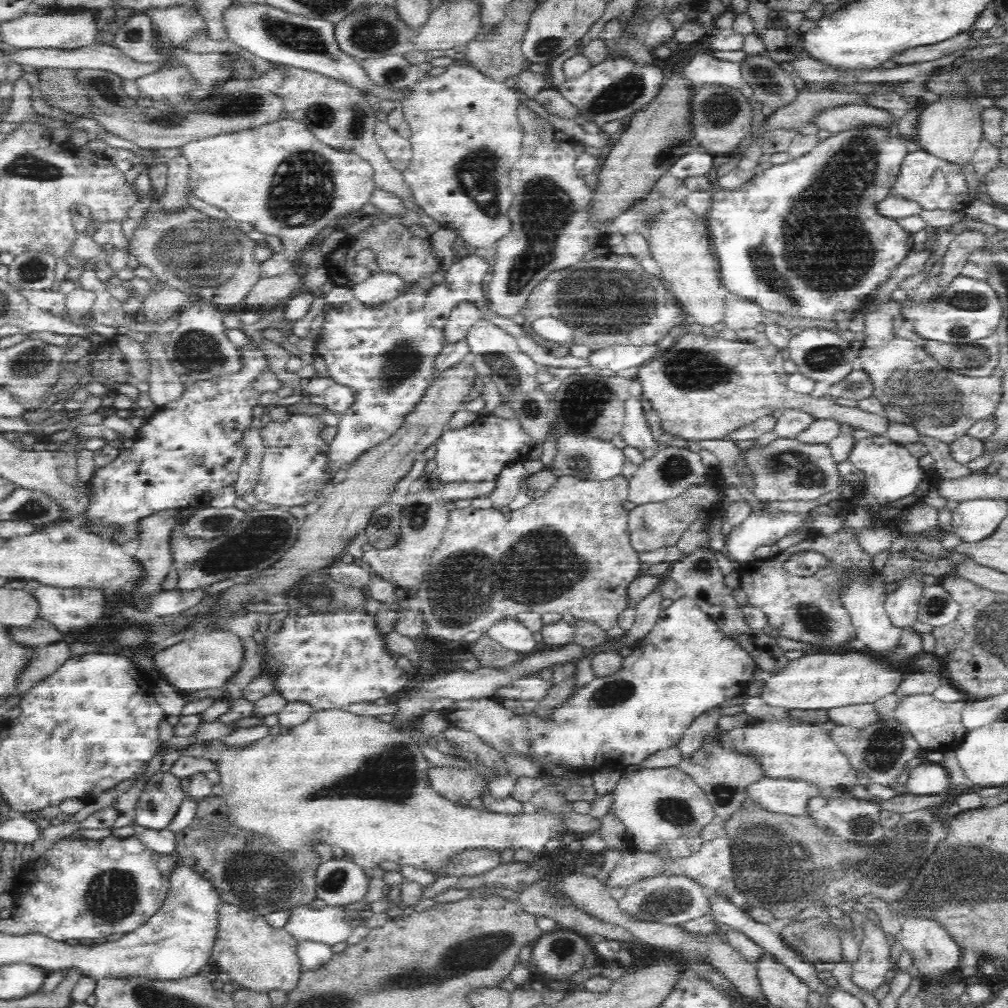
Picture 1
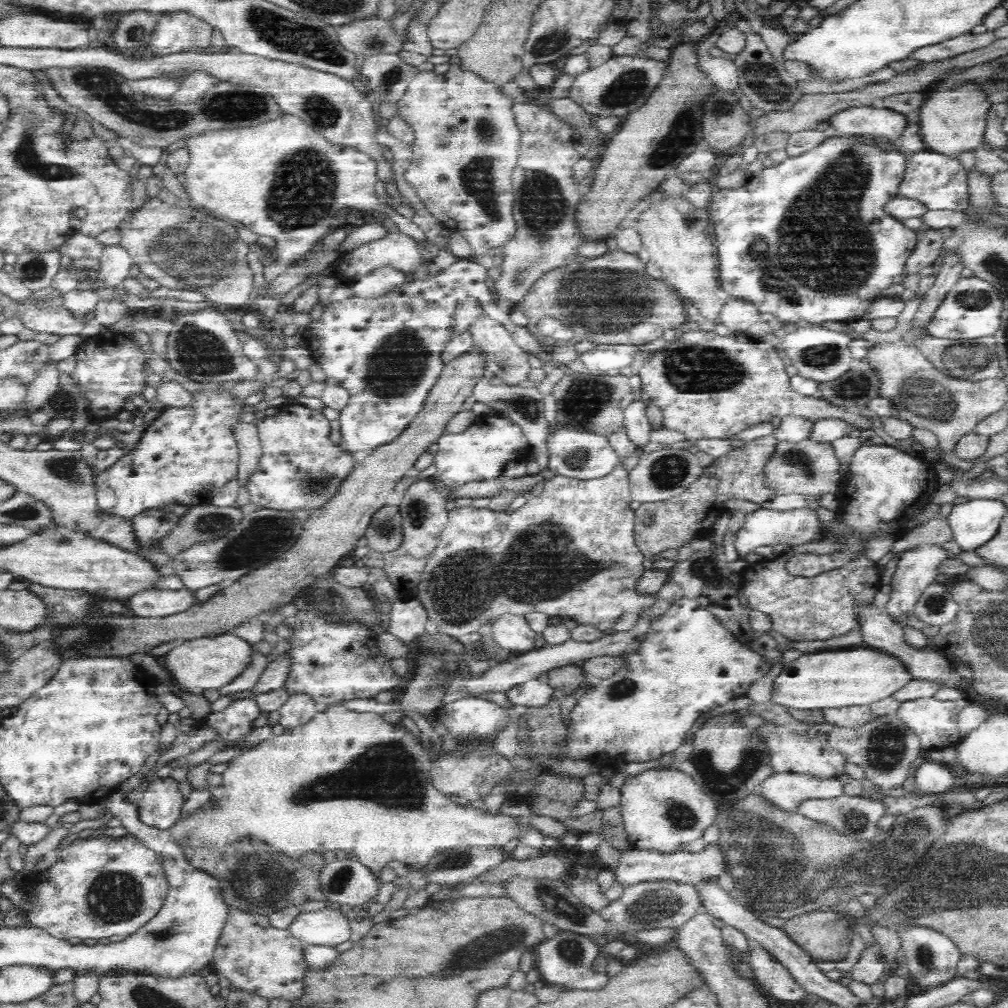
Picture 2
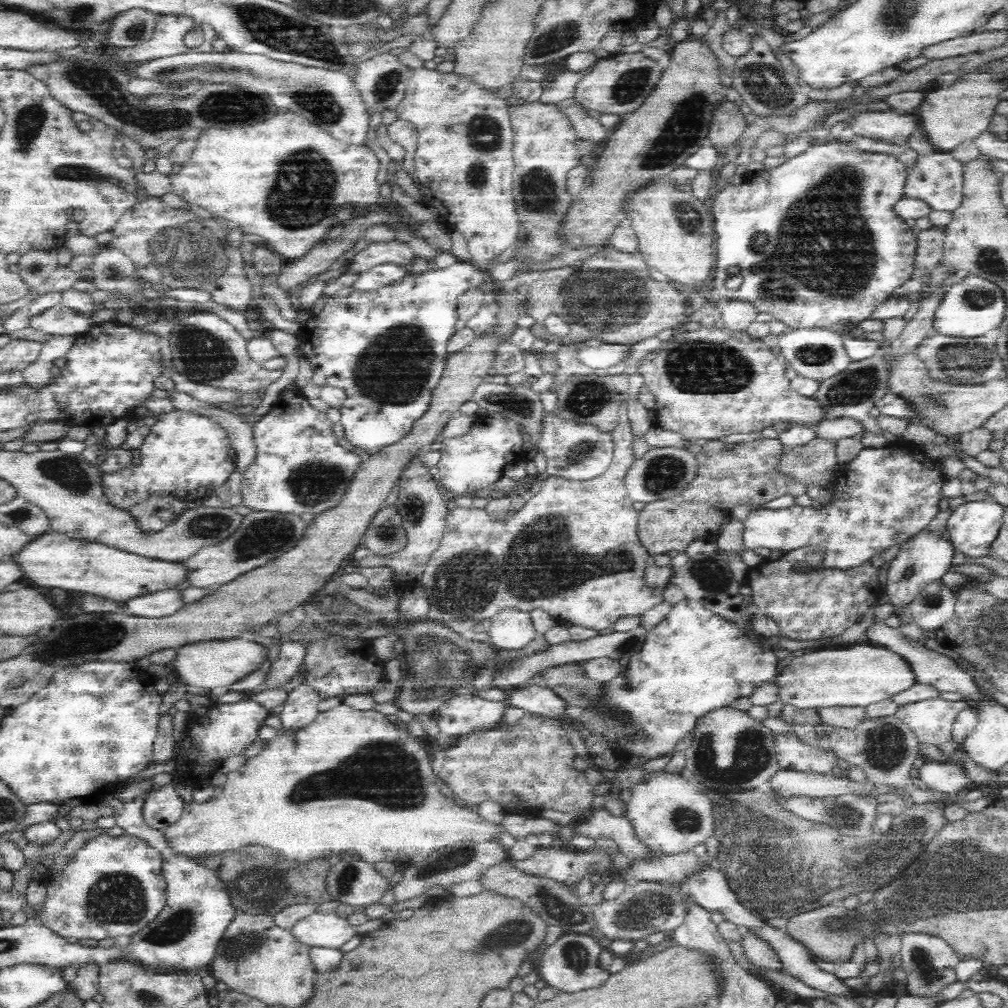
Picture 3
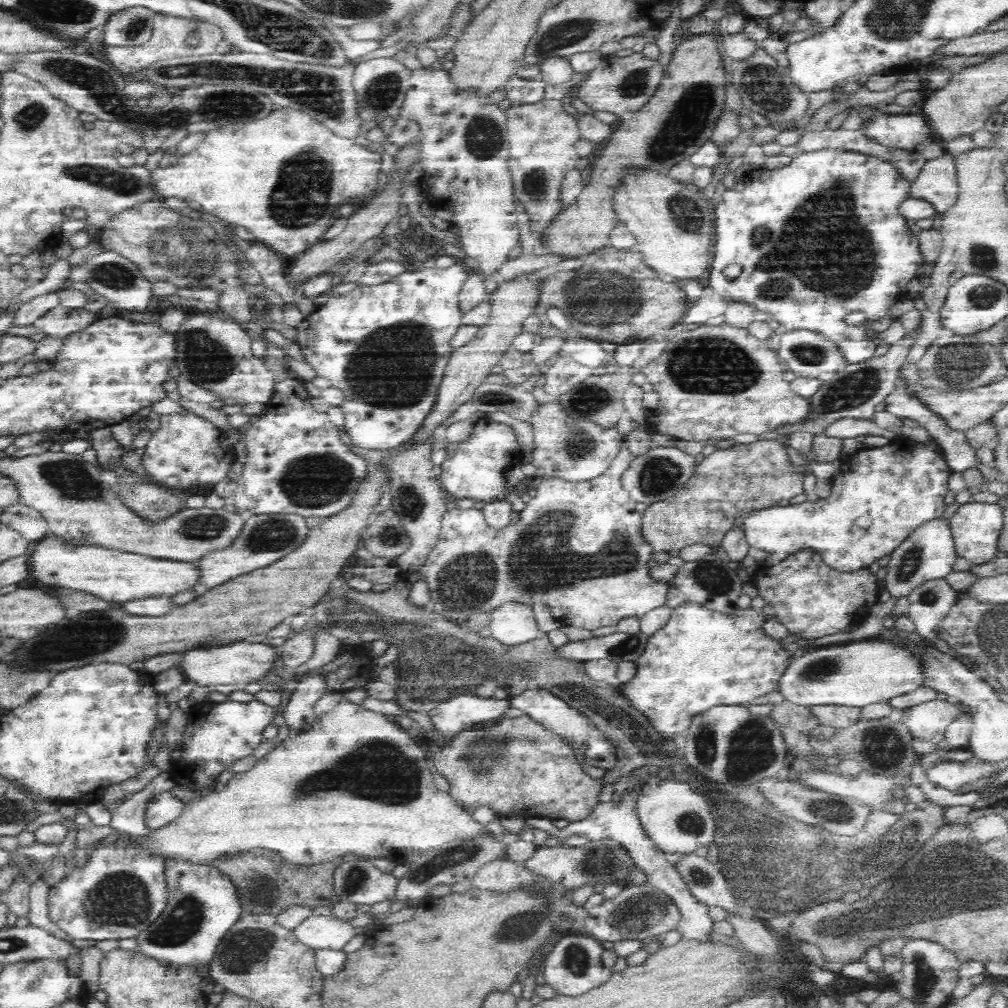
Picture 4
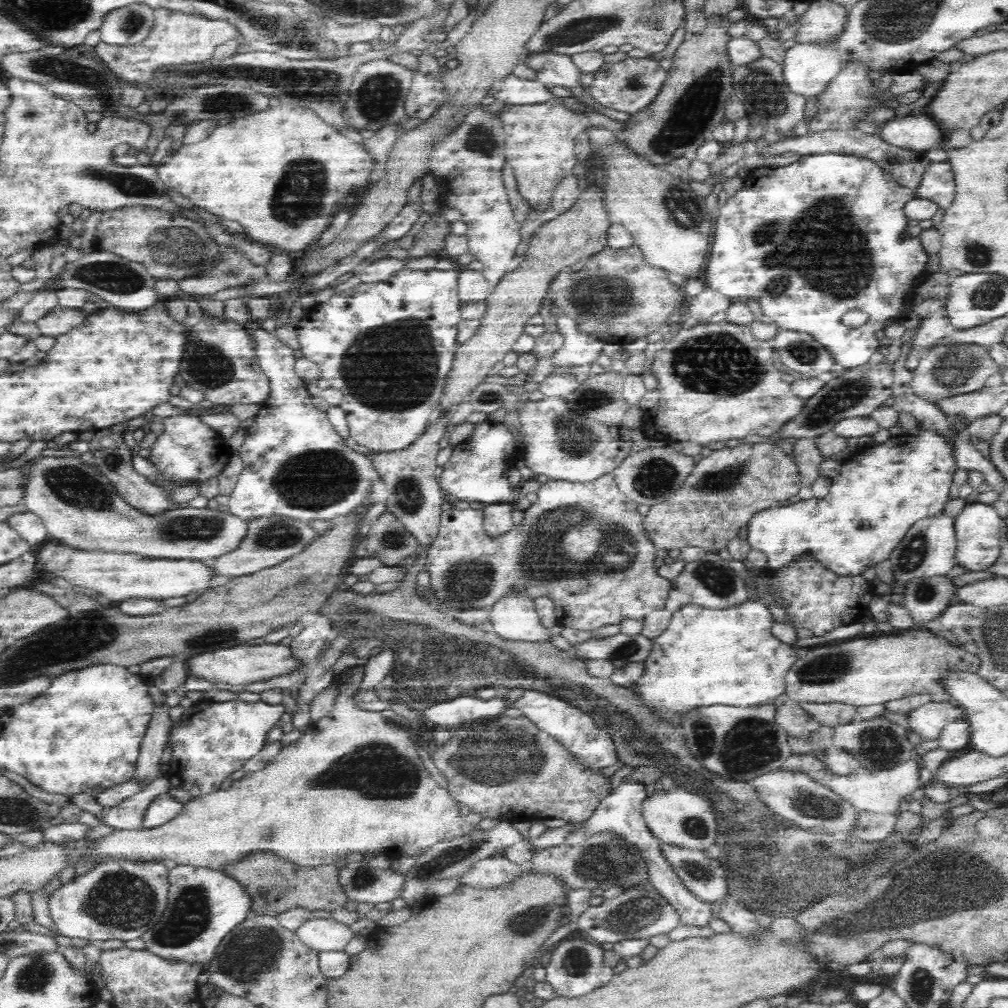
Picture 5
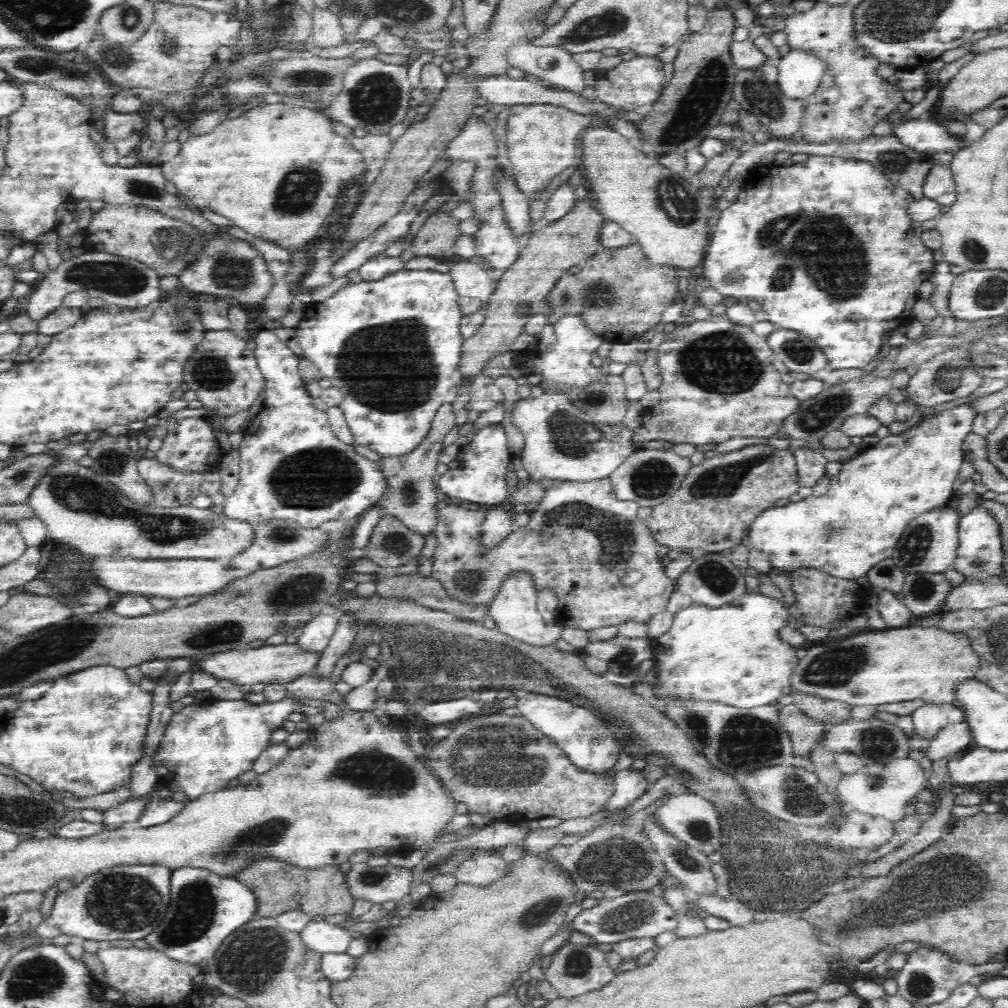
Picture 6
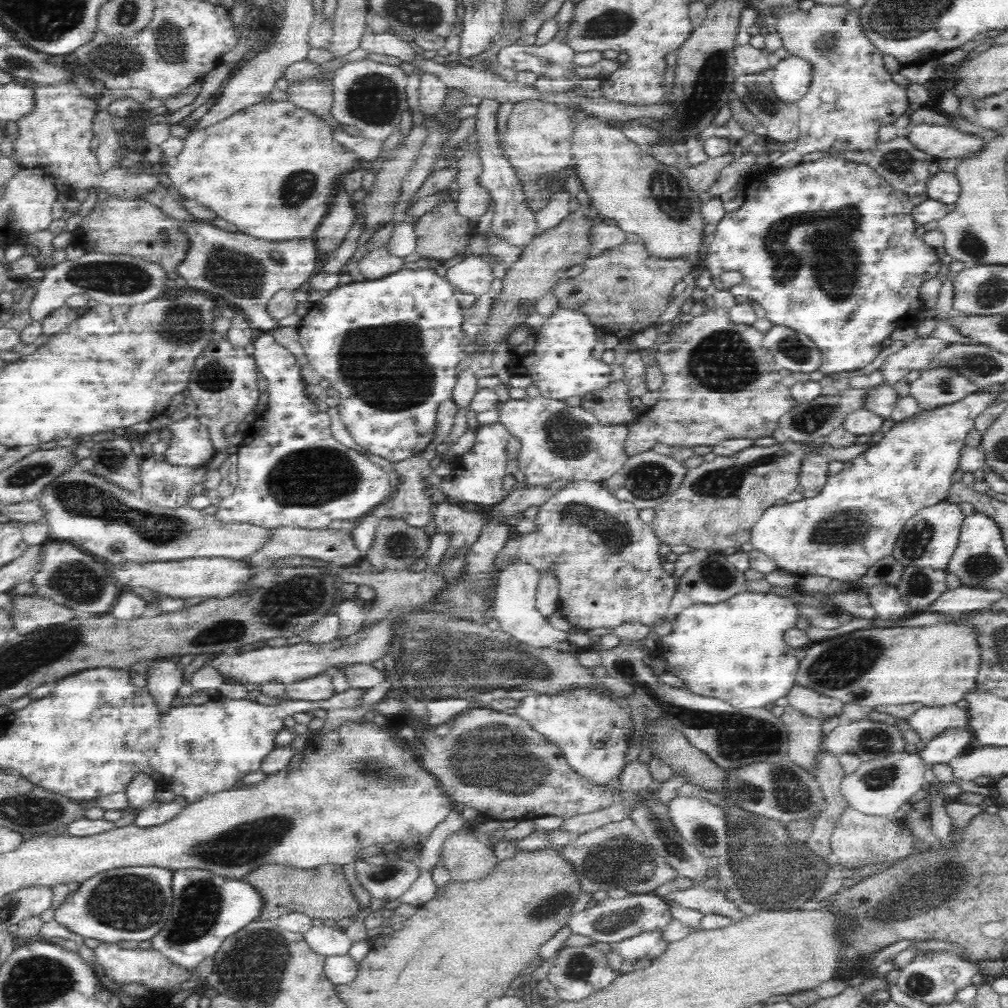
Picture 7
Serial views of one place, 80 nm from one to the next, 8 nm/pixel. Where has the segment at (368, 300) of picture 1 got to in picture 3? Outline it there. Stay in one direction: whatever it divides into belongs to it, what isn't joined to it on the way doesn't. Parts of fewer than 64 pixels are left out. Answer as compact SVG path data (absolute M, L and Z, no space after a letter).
M380 264L380 266L374 266L359 274L358 280L352 284L352 288L358 292L378 292L380 288L402 280L407 275L406 272L408 269L404 270L395 264Z

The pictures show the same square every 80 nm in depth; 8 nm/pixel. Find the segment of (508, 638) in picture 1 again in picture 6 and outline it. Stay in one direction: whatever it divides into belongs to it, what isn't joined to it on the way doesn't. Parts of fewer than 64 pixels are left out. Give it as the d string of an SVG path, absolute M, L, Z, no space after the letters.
M512 574L504 580L498 596L489 605L489 615L495 622L495 628L501 634L532 645L554 645L561 637L563 625L546 624L537 612L537 590L527 574Z

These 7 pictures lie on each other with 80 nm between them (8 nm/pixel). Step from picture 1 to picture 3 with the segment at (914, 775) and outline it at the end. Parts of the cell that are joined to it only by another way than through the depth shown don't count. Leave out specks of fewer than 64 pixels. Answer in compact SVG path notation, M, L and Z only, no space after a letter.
M925 759L918 772L922 788L932 792L954 794L966 790L971 780L958 762L939 763Z

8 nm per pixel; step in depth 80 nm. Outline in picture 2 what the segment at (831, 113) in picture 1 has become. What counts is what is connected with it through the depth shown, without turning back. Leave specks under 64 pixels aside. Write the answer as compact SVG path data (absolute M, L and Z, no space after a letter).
M856 105L832 113L825 121L837 135L872 135L900 142L907 119L890 109Z

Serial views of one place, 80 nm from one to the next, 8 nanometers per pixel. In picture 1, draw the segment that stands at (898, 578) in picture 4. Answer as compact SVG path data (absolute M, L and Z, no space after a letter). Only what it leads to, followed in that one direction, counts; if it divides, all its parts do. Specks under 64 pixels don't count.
M912 572L912 574L904 576L904 578L899 580L900 586L888 595L887 603L885 604L886 613L891 620L892 626L894 628L900 628L902 632L914 631L912 630L912 626L918 622L919 600L921 599L924 588L924 582L922 580L924 576L926 574L922 574L921 572Z

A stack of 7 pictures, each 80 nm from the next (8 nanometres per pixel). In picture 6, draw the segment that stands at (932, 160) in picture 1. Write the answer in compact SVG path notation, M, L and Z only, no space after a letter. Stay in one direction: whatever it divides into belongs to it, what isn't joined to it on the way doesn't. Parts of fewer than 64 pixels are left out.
M941 164L932 165L928 176L924 179L922 190L926 198L934 200L941 207L950 206L954 202L957 191L951 167Z

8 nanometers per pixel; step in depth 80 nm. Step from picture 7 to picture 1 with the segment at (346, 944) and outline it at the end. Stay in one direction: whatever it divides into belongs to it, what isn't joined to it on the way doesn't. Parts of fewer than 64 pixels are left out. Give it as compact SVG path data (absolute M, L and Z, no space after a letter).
M303 904L290 910L283 929L297 942L320 942L332 947L351 936L354 919L344 907L326 905L318 910Z

